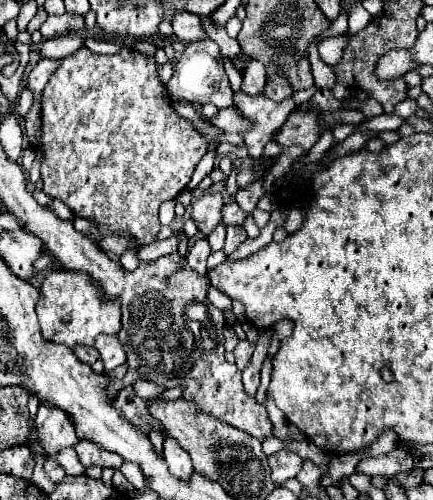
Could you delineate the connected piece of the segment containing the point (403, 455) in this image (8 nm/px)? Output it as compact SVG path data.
M396 447L394 451L380 455L380 457L368 457L362 459L356 467L356 473L366 473L370 477L374 475L384 475L384 477L392 477L398 473L408 473L414 469L414 457L410 451Z

